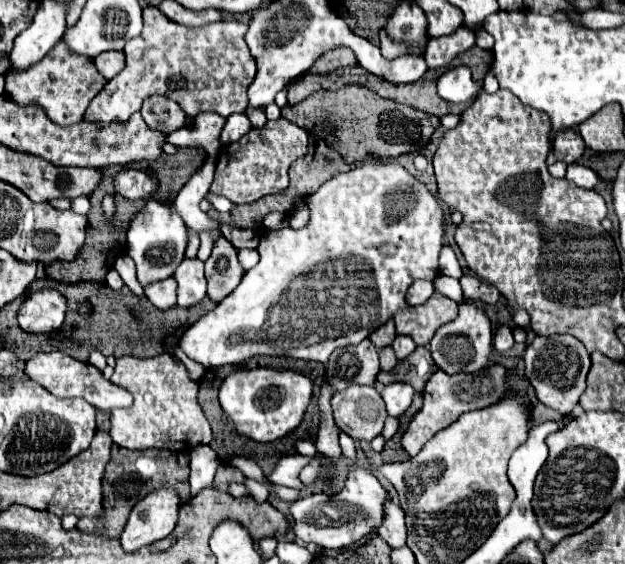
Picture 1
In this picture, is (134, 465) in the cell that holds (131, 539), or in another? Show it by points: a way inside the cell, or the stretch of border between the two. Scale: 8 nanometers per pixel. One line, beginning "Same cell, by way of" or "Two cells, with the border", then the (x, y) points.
Two cells, with the border (120, 538), (128, 522), (131, 510), (139, 500), (145, 498), (149, 492), (154, 492), (157, 488), (177, 487)

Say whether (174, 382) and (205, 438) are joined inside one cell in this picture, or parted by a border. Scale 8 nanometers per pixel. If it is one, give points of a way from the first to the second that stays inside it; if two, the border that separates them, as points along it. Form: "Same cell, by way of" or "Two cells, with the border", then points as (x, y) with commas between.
Same cell, by way of (205, 437)

